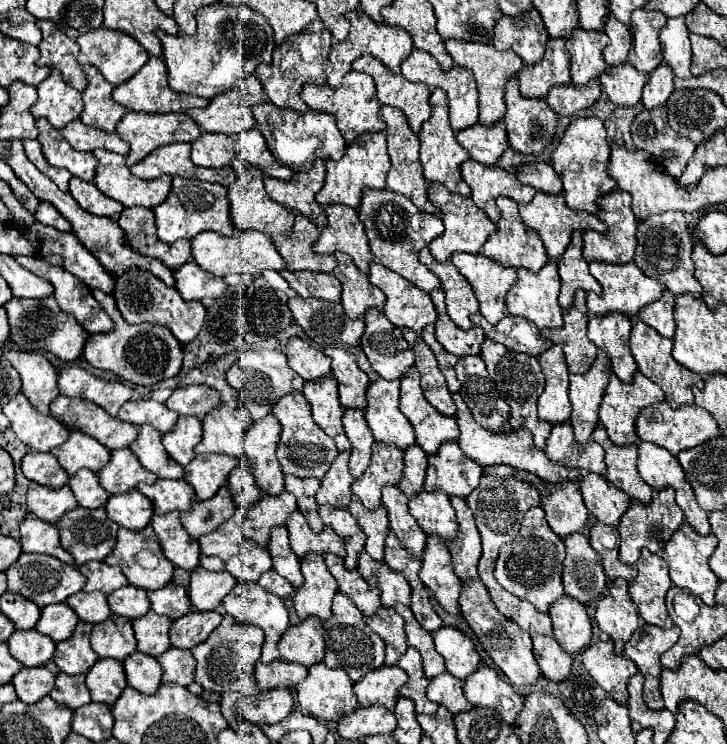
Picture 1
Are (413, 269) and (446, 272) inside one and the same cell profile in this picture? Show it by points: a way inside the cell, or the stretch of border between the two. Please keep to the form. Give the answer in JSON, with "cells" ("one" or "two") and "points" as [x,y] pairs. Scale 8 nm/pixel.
{"cells":"two","points":[[428,246],[419,252],[419,260],[420,263],[426,265],[440,279],[441,288]]}

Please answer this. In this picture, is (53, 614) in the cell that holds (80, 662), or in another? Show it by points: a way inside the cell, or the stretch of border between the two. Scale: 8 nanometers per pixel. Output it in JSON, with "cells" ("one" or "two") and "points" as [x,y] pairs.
{"cells":"two","points":[[56,642],[65,641],[66,639],[69,639],[72,636],[72,633],[74,633],[74,631],[76,630],[76,625],[78,625],[79,620]]}

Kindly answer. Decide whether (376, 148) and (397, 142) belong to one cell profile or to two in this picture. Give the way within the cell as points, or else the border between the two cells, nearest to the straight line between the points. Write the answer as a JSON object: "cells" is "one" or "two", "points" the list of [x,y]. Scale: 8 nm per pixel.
{"cells":"two","points":[[385,132],[385,138],[387,141],[387,152],[391,161],[391,169],[386,179],[387,188]]}

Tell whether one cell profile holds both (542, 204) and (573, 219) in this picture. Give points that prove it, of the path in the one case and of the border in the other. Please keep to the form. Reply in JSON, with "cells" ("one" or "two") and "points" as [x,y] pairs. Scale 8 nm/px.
{"cells":"one","points":[[553,217],[563,226]]}

